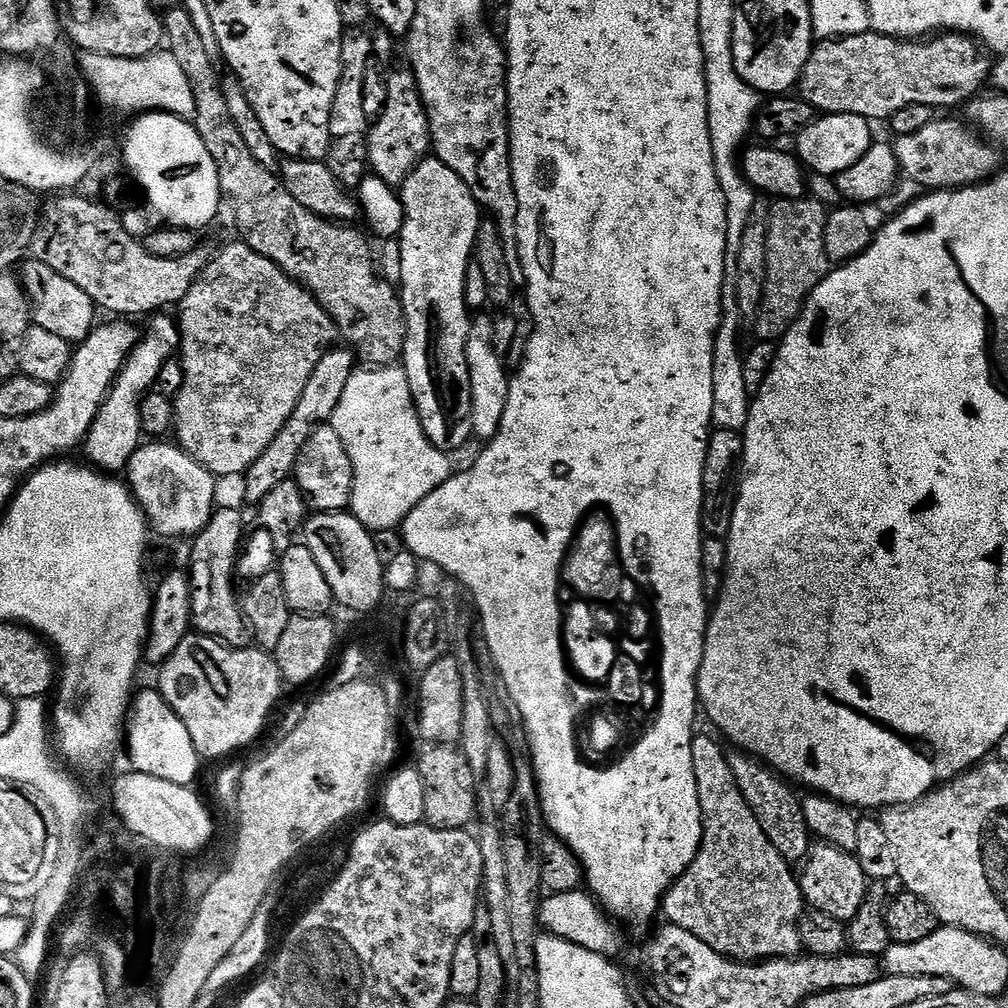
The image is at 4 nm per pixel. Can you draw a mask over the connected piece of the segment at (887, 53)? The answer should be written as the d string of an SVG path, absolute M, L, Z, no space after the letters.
M869 30L857 36L819 41L800 75L798 96L820 114L858 114L869 122L888 122L905 106L921 104L940 110L967 105L983 89L980 87L989 83L993 63L993 57L979 40L963 34L936 34L931 38L901 40Z

